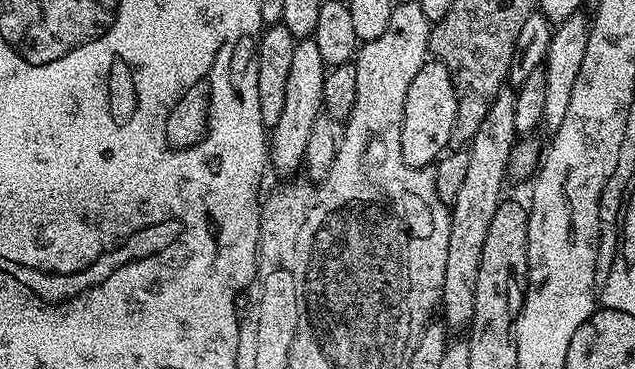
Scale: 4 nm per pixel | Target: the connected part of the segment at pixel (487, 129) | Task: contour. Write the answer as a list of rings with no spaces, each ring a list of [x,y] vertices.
[[[505,85],[498,93],[486,121],[478,129],[467,148],[470,165],[458,197],[450,204],[452,224],[450,225],[450,249],[446,249],[446,277],[442,277],[439,306],[444,307],[442,322],[445,328],[467,328],[474,313],[474,285],[478,285],[478,265],[482,262],[482,245],[486,242],[486,232],[490,230],[490,220],[494,209],[502,201],[500,190],[504,187],[504,175],[512,146],[518,141],[514,129],[514,105],[516,92]]]

